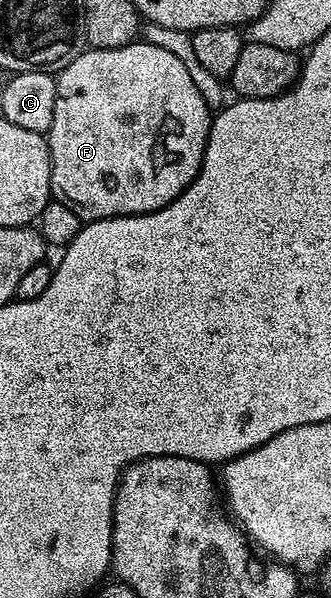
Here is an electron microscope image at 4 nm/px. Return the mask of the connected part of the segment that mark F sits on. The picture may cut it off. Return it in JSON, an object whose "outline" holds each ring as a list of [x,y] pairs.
{"outline":[[[143,39],[117,49],[88,47],[55,78],[54,123],[46,134],[55,200],[66,203],[81,219],[133,217],[166,207],[190,187],[204,158],[213,114],[177,56]]]}

